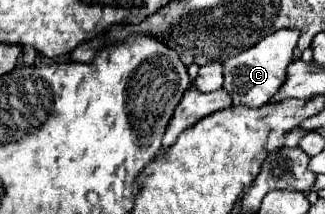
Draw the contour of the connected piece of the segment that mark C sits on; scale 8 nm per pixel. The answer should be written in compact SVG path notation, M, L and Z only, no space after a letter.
M281 29L281 31L267 35L251 49L223 63L225 65L223 89L231 93L235 107L237 105L263 107L271 101L277 89L281 89L281 85L287 81L287 67L293 63L293 51L297 47L297 39L299 39L299 29Z

